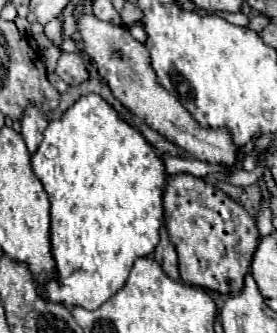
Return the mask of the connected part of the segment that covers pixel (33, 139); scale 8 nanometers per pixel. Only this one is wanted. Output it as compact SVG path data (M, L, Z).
M30 105L26 111L24 111L24 117L22 117L22 137L28 145L28 151L34 153L38 149L38 145L42 143L42 133L48 125L48 117L42 109Z

